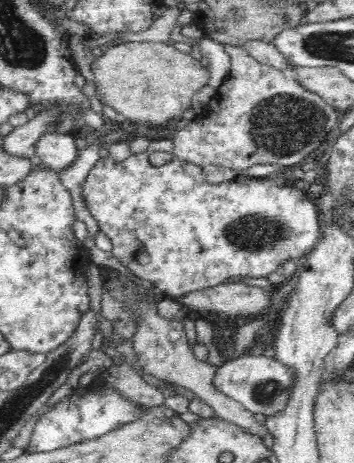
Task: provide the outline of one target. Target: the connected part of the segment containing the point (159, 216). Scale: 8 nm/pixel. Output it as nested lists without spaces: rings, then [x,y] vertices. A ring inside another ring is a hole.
[[[159,139],[150,140],[146,151],[130,155],[128,159],[124,159],[122,163],[114,163],[107,157],[100,158],[96,165],[90,170],[84,187],[82,187],[82,196],[84,196],[85,206],[99,225],[99,230],[111,240],[113,245],[112,255],[130,271],[140,277],[140,279],[153,283],[156,292],[165,297],[175,298],[194,293],[194,291],[202,291],[202,289],[214,287],[215,285],[226,282],[229,277],[268,277],[270,273],[280,270],[280,267],[286,261],[301,261],[309,254],[323,236],[323,222],[318,208],[318,197],[308,194],[306,189],[296,181],[291,181],[284,171],[274,172],[266,177],[250,177],[242,173],[236,175],[231,181],[212,184],[204,179],[200,165],[194,162],[184,161],[182,158],[173,155],[170,161],[163,165],[154,166],[150,162],[150,155],[154,151],[168,151],[173,153],[173,140]]]

